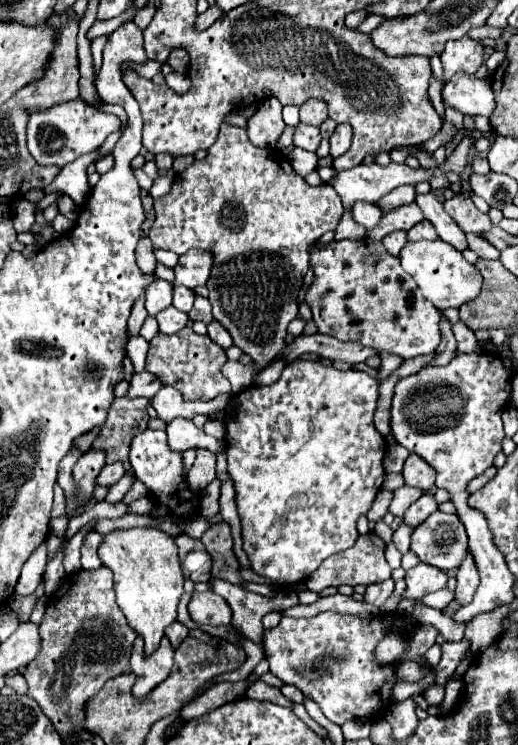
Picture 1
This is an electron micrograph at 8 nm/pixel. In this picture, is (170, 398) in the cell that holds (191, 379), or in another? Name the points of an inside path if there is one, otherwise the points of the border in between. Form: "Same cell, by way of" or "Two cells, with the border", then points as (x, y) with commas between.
Two cells, with the border (163, 386), (169, 385), (178, 389), (188, 401), (208, 402), (217, 396), (231, 396)

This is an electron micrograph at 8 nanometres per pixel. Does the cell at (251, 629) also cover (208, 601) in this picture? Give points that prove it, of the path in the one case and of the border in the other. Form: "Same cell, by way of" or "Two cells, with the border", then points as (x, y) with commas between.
Two cells, with the border (213, 590), (218, 595), (224, 597), (224, 599), (228, 602), (229, 608), (231, 608), (233, 613), (231, 625)

